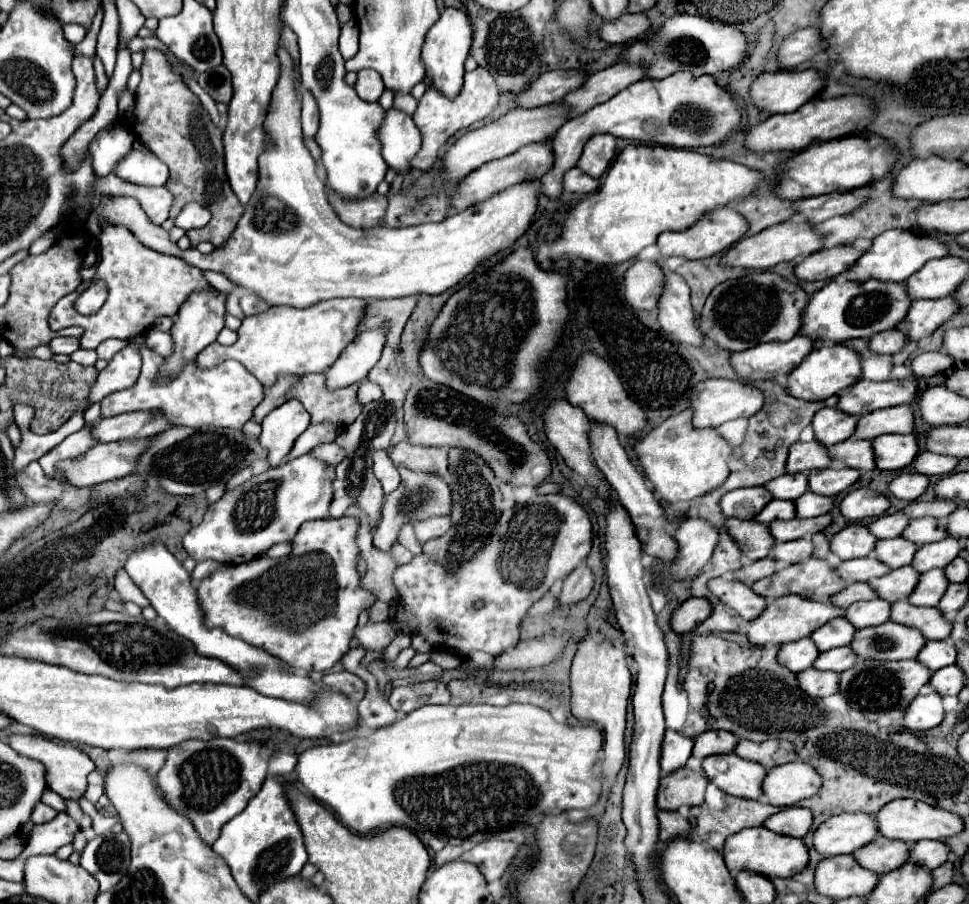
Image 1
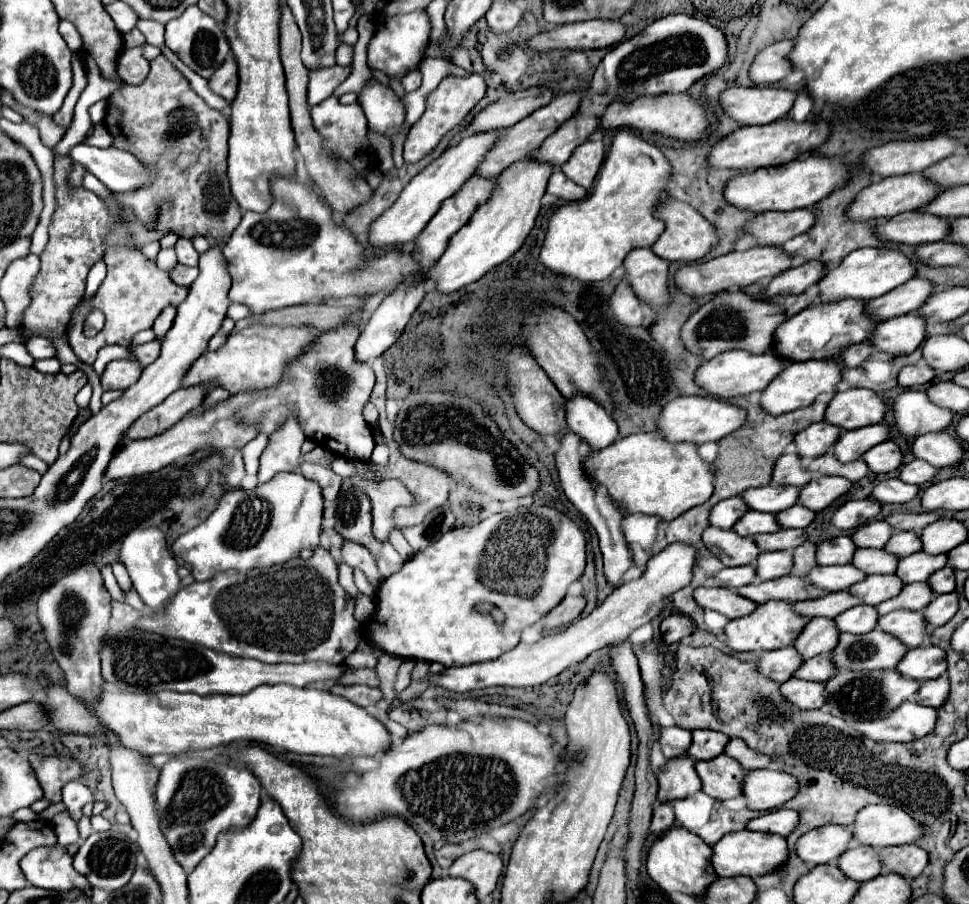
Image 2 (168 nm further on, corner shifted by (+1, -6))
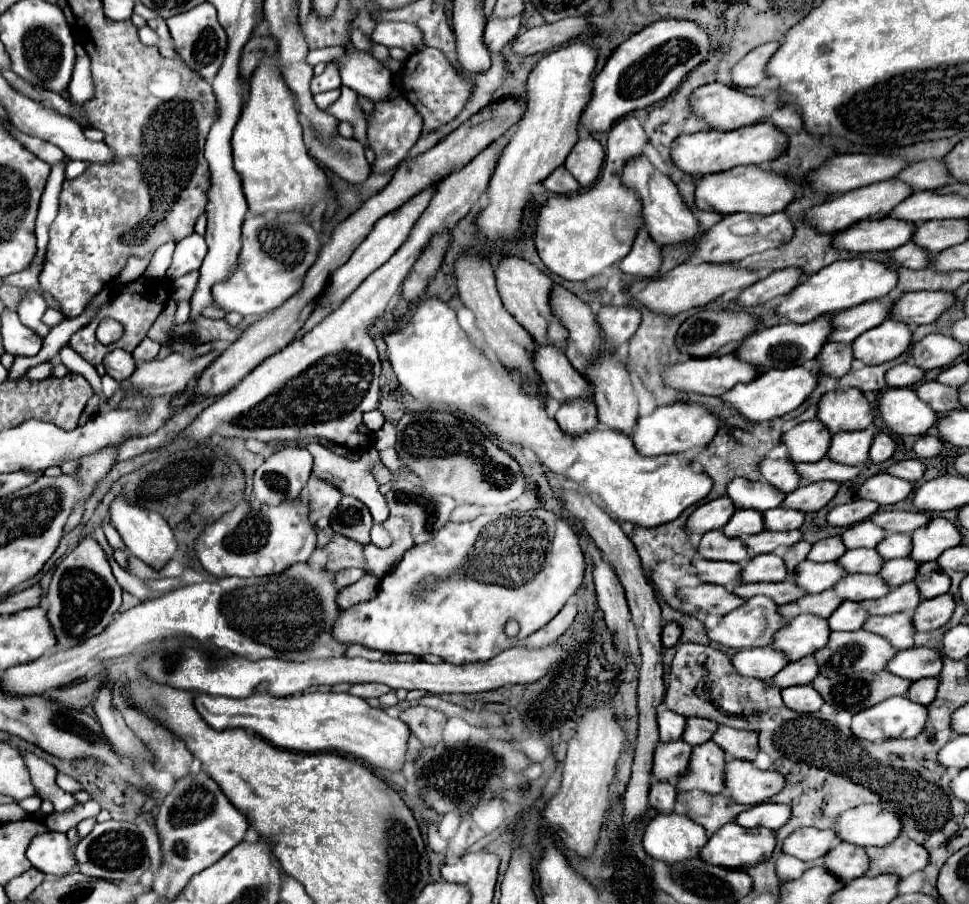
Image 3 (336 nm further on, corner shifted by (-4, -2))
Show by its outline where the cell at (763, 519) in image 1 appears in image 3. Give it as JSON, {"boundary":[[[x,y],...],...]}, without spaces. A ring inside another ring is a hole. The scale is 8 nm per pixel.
{"boundary":[[[736,510],[734,516],[724,526],[724,534],[730,538],[744,538],[764,530],[764,518],[756,510]]]}

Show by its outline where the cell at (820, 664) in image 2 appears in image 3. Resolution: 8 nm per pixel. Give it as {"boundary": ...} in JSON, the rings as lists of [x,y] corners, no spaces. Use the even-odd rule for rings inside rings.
{"boundary":[[[806,656],[806,658],[800,658],[798,662],[786,664],[774,678],[764,680],[764,684],[782,690],[782,688],[788,688],[788,686],[810,684],[816,676],[818,676],[816,660],[812,660],[812,656]]]}

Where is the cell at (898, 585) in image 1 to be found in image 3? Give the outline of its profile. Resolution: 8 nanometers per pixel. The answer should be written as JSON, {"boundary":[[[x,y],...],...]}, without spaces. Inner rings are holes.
{"boundary":[[[848,574],[836,582],[832,588],[842,600],[868,600],[868,598],[880,598],[890,592],[888,584],[880,580],[878,574]]]}

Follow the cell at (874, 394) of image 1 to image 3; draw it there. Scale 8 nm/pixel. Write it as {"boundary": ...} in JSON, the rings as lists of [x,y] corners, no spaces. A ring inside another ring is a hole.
{"boundary":[[[856,388],[828,392],[818,402],[816,418],[830,430],[830,434],[864,430],[872,424],[872,406]]]}

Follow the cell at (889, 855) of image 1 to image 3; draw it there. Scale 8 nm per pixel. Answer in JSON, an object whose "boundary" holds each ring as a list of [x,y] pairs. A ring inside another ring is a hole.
{"boundary":[[[840,842],[836,848],[826,852],[826,856],[822,858],[822,864],[830,874],[848,882],[866,874],[868,856],[864,856],[864,850],[860,846]]]}

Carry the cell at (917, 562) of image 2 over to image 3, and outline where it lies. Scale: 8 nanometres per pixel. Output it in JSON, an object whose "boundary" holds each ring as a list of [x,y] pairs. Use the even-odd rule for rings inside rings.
{"boundary":[[[896,558],[896,560],[888,560],[882,564],[880,570],[880,578],[888,584],[888,586],[900,586],[912,580],[912,576],[916,574],[918,564],[912,558]]]}

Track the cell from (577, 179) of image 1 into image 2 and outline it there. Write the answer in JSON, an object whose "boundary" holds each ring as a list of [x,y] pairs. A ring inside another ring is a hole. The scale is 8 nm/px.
{"boundary":[[[555,170],[551,174],[549,184],[547,184],[547,192],[561,198],[561,200],[567,200],[567,202],[577,202],[587,196],[587,190],[583,186],[575,184],[573,180],[569,180],[567,176],[563,176],[561,170]]]}

